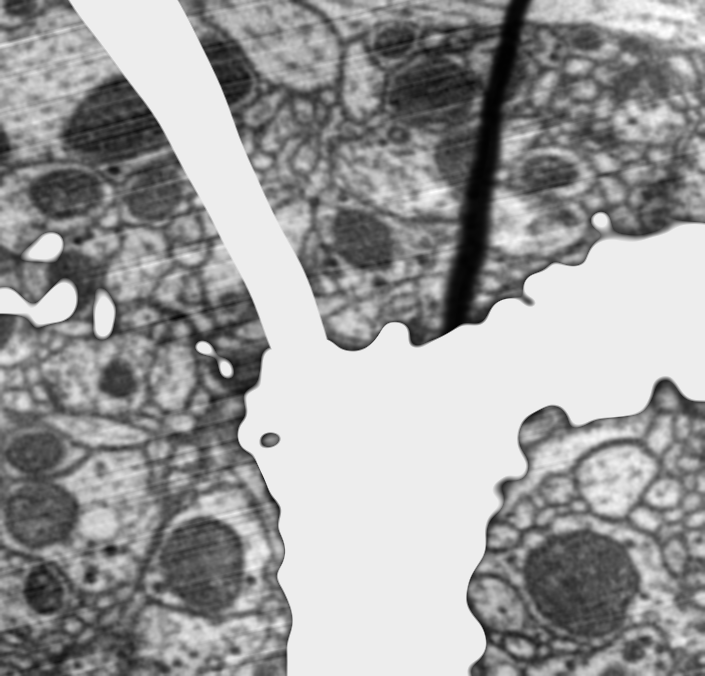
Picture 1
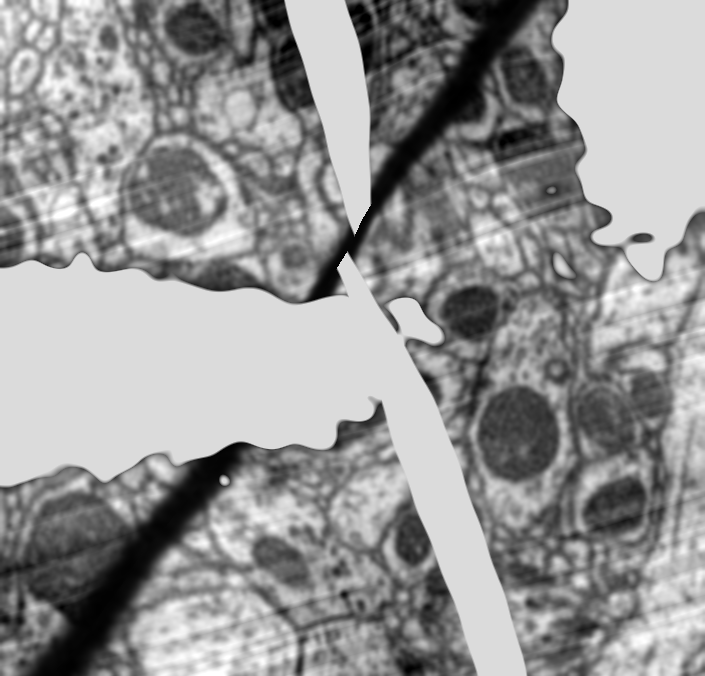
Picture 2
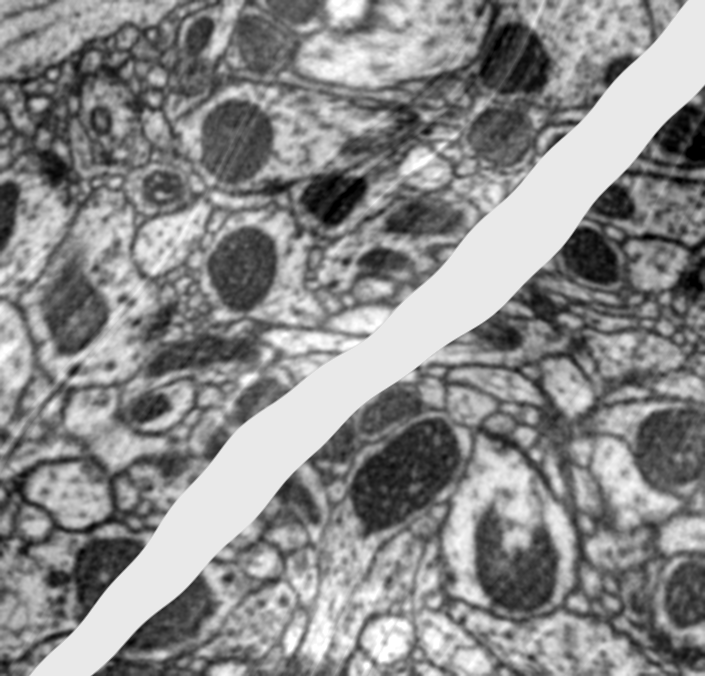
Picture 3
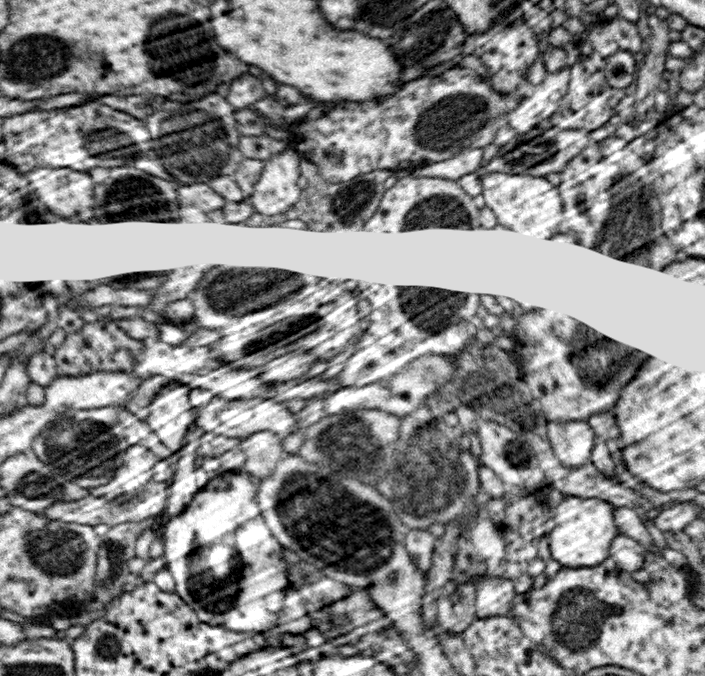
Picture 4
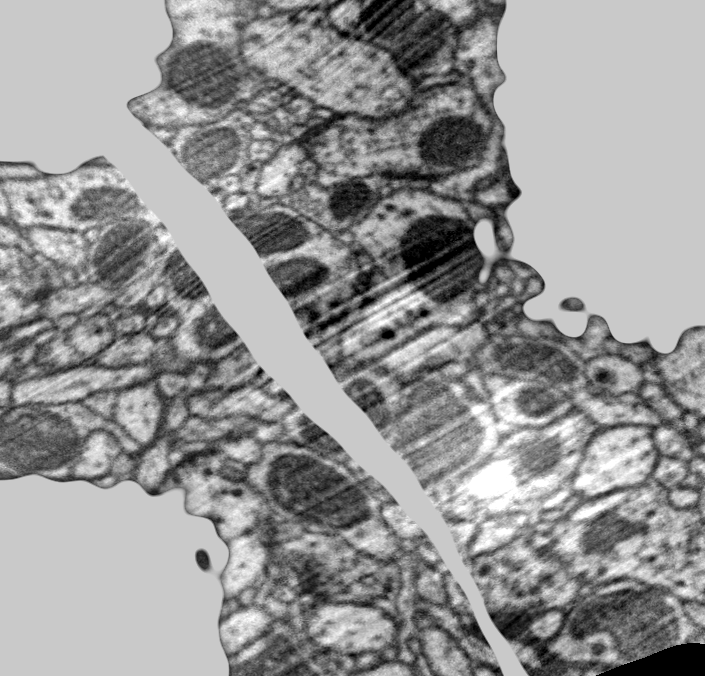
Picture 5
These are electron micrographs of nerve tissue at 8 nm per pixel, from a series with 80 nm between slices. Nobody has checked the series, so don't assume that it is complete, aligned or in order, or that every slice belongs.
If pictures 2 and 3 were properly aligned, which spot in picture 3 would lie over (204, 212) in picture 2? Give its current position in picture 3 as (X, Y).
(507, 514)

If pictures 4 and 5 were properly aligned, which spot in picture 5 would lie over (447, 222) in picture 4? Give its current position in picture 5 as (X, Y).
(453, 251)

